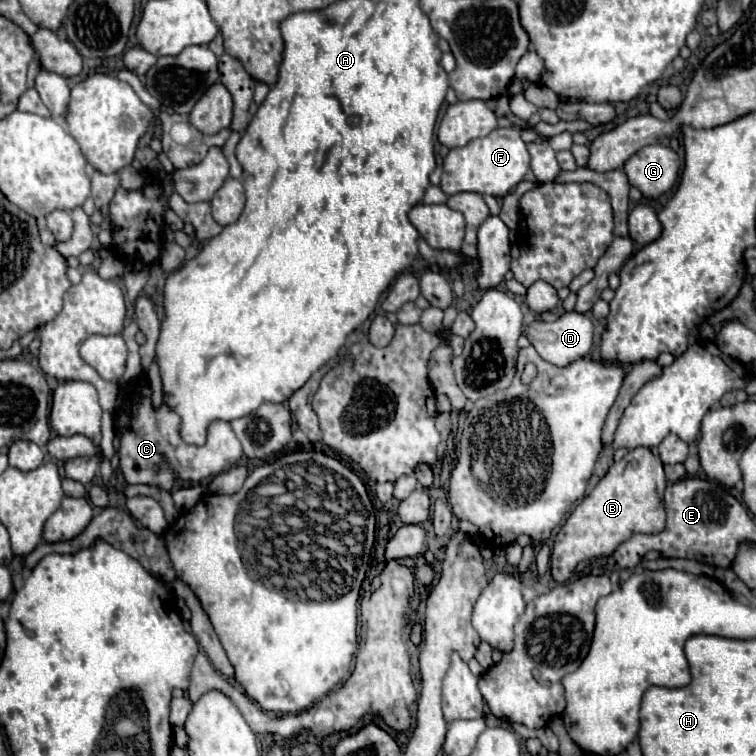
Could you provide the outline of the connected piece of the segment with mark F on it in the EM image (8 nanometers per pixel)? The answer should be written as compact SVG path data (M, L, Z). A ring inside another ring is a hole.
M498 127L482 139L474 139L464 147L454 147L444 159L444 173L440 189L450 197L462 191L474 191L480 195L506 197L526 175L530 155L526 143L520 139L518 129Z

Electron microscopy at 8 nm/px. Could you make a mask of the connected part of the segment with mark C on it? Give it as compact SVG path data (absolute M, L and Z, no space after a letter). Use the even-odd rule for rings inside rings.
M138 377L120 387L120 405L114 413L114 433L120 439L118 457L120 471L126 483L136 485L154 485L164 491L170 491L176 485L176 479L198 483L210 475L218 475L242 457L240 441L232 431L228 421L212 421L208 425L208 437L204 445L188 445L180 437L180 417L166 403L160 407L152 405L152 389L146 377ZM134 389L138 389L134 393Z

